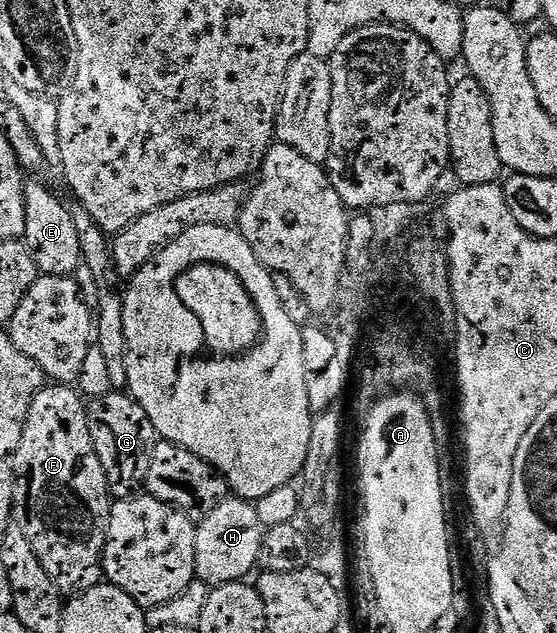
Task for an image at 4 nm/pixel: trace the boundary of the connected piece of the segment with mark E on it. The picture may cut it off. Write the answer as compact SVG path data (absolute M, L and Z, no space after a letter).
M29 182L25 186L25 209L27 210L27 222L23 243L32 254L38 273L46 276L73 276L76 268L82 267L83 261L79 250L79 230L75 230L75 218L71 218L69 213L70 205L64 204L47 185Z

